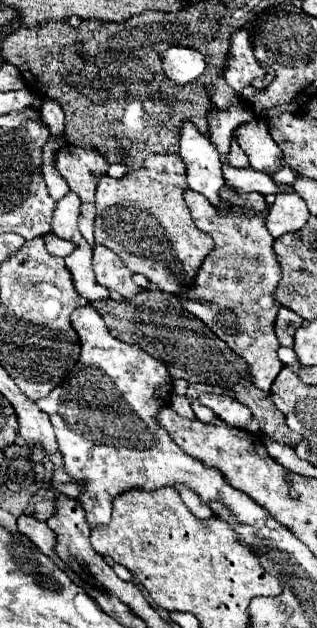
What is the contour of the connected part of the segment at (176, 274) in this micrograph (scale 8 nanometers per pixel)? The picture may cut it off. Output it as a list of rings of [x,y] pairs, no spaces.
[[[154,154],[146,158],[140,170],[120,179],[100,178],[94,218],[96,244],[116,252],[132,272],[144,274],[162,290],[172,294],[186,290],[200,262],[212,250],[212,238],[198,230],[190,216],[184,202],[186,190],[186,164],[178,154]]]

